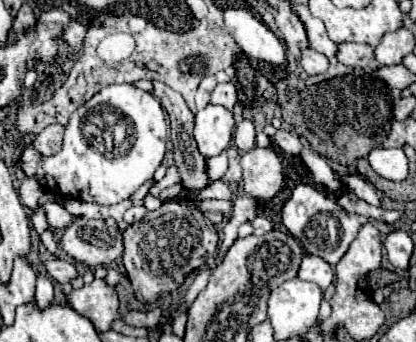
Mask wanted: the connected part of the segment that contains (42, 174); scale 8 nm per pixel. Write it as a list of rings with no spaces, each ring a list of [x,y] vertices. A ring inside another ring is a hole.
[[[108,85],[70,117],[60,153],[42,157],[34,149],[34,145],[28,145],[22,151],[20,163],[26,177],[36,179],[50,193],[60,191],[62,195],[72,199],[92,201],[100,205],[116,205],[128,199],[140,185],[144,185],[154,177],[154,171],[160,167],[166,153],[166,137],[168,137],[166,115],[152,93],[146,93],[134,85]],[[90,105],[110,105],[116,113],[132,119],[134,143],[126,153],[108,153],[102,141],[96,141],[82,131]]]

